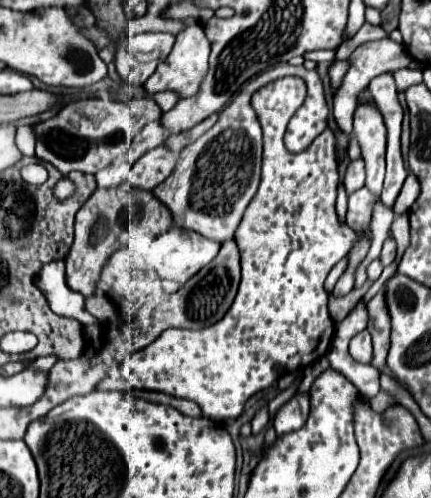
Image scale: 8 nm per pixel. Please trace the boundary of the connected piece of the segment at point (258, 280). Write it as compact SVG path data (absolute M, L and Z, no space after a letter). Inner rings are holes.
M281 77L257 89L251 97L251 105L263 127L263 171L259 189L235 231L235 243L241 253L241 285L227 315L209 329L163 331L149 347L131 353L117 367L111 367L107 377L123 377L135 389L161 391L191 399L203 409L203 417L211 417L211 421L225 421L239 417L245 401L277 383L281 373L301 369L326 355L335 324L328 310L329 293L323 289L325 277L337 259L343 259L343 255L367 237L367 233L359 233L339 221L335 211L339 181L335 133L325 129L303 153L289 153L283 145L285 127L291 115L301 107L305 94L305 81L301 77Z

